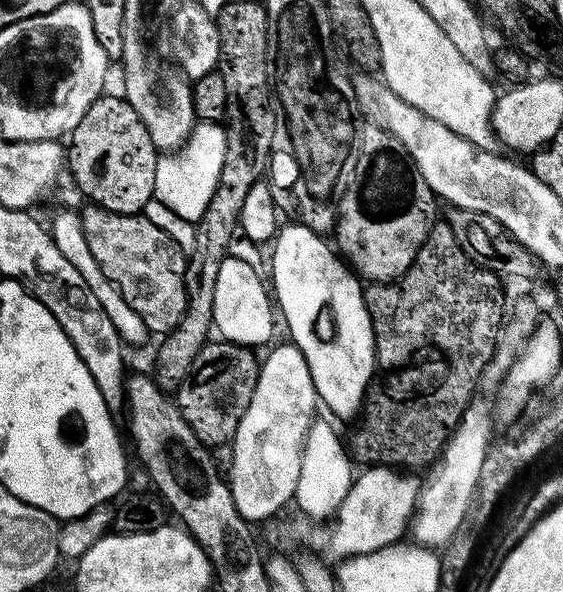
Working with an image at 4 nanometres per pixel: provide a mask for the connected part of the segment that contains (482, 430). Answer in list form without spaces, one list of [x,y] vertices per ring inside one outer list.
[[[481,395],[474,396],[464,411],[460,425],[451,434],[441,453],[441,465],[418,492],[416,512],[409,527],[416,544],[426,547],[444,546],[459,527],[459,522],[469,507],[472,492],[476,490],[478,477],[482,473],[483,461],[489,448],[491,423],[493,424],[493,409],[490,402],[488,405]]]

